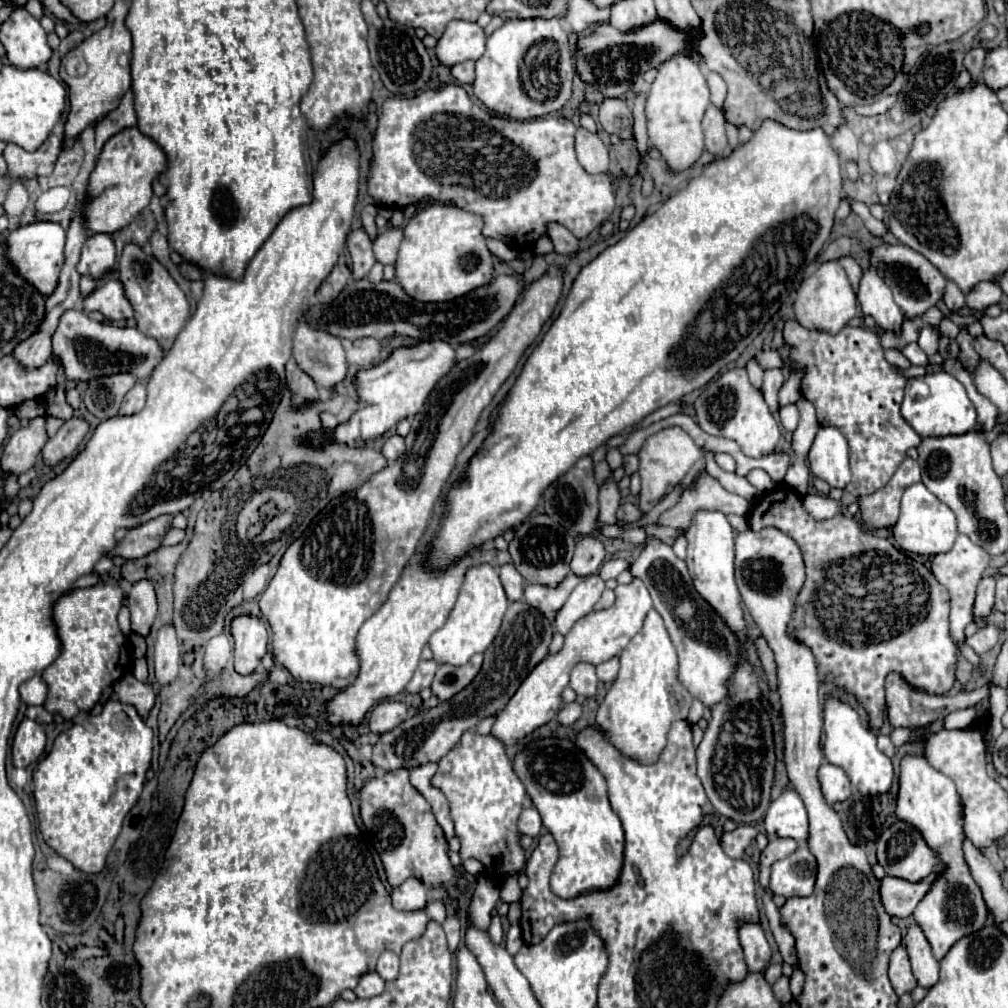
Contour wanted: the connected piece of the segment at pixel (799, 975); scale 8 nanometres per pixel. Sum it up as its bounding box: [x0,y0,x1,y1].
[790,966,804,997]

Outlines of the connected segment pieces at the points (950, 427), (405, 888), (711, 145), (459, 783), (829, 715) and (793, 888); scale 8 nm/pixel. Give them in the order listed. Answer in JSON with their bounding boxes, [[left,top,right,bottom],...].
[[902,370,976,438],[392,878,428,912],[702,106,728,156],[432,732,526,880],[824,698,894,796],[770,844,816,898]]

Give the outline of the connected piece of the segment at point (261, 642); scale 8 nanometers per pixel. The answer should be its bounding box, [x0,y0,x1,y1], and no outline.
[232,616,268,674]

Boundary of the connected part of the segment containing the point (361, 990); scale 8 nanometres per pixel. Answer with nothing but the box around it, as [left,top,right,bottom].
[354,972,384,998]

